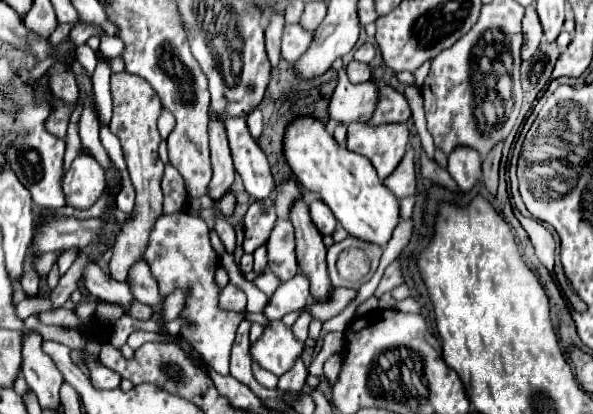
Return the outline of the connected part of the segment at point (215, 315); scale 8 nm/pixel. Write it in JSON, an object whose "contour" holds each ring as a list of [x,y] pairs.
{"contour":[[[185,210],[171,216],[161,216],[149,236],[145,262],[149,264],[153,276],[157,278],[159,290],[163,296],[171,294],[175,288],[185,288],[191,292],[187,306],[181,314],[183,318],[191,322],[191,326],[183,328],[181,336],[191,342],[191,346],[203,356],[203,360],[213,370],[217,370],[219,374],[228,375],[235,330],[239,322],[243,320],[243,316],[239,312],[225,312],[217,308],[219,288],[213,282],[213,274],[217,270],[217,254],[209,242],[207,224]]]}

